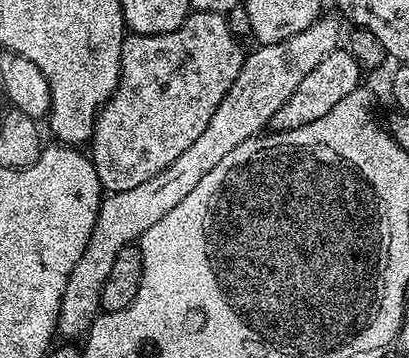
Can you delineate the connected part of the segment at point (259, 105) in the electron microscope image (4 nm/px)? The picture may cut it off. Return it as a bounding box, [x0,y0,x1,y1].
[56,16,343,340]

